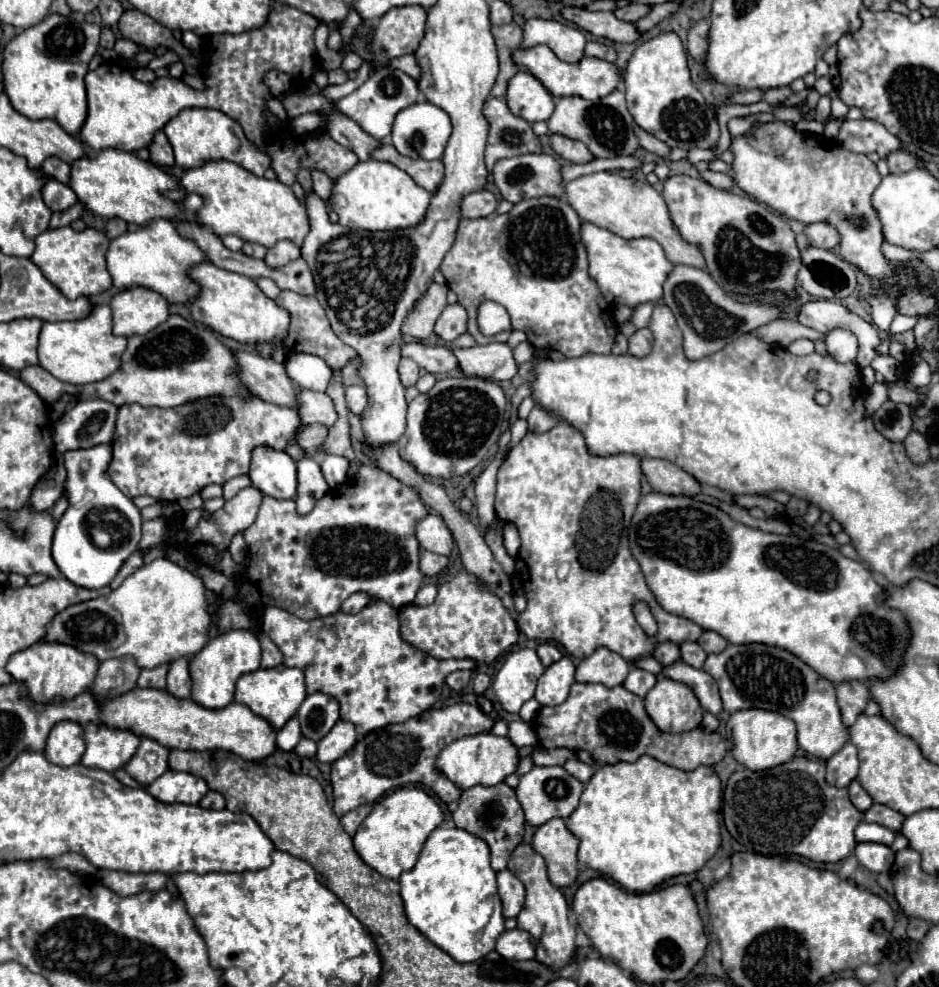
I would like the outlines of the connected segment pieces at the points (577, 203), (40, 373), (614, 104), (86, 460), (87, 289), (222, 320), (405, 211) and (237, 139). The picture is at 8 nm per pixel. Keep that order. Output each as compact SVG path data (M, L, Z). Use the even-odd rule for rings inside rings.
M594 172L594 174L580 176L566 184L566 202L578 212L578 216L584 222L606 228L626 240L652 238L664 248L666 258L672 264L686 264L686 266L706 270L702 248L698 244L686 242L680 236L674 222L670 220L664 198L648 182L638 182L634 178L622 178L620 174L614 174L614 172Z
M178 314L170 316L164 324L156 326L148 334L136 334L128 338L128 348L122 354L122 366L106 380L74 386L56 380L42 366L28 366L20 370L24 380L46 404L56 402L60 394L86 394L86 398L104 398L114 406L142 404L158 408L174 408L208 396L242 396L248 398L252 392L240 378L240 366L234 352L220 342L220 338L206 326L186 320Z
M614 90L598 102L584 100L580 96L556 98L556 110L548 120L550 134L562 134L572 140L580 140L596 158L616 158L616 156L634 156L640 150L636 136L636 122L630 116L624 100L624 92Z
M110 444L68 450L64 452L64 466L66 460L66 492L70 506L58 520L52 544L52 558L58 564L62 576L68 578L72 584L98 590L114 580L124 560L138 548L142 534L142 516L140 510L132 504L132 500L124 496L108 476L108 466L112 460ZM92 530L108 532L112 538L112 546L96 546L96 542L92 540Z
M62 226L62 228L46 230L36 238L36 250L30 256L30 260L66 298L96 296L112 286L112 276L106 268L108 246L110 246L110 238L102 230L86 228L82 232L76 232L70 226Z
M210 262L198 264L190 270L190 276L202 286L200 294L190 302L190 312L198 322L204 322L214 332L234 338L240 344L276 344L272 352L272 360L286 360L284 338L290 328L290 314L282 306L278 306L272 298L268 298L252 278L244 274L236 274L230 270L220 270Z
M368 158L366 162L358 162L346 174L334 180L328 206L338 214L342 226L376 232L376 230L396 230L416 226L424 218L430 198L432 194L420 188L398 166Z
M184 108L178 116L174 116L164 126L164 134L174 148L176 166L180 166L184 170L200 168L200 166L204 166L208 162L216 162L216 160L228 160L228 162L240 164L242 168L250 170L256 176L264 176L264 172L272 166L270 156L266 152L262 152L258 146L254 146L244 136L240 124L236 120L232 120L230 116L226 116L224 112L214 110L214 108Z

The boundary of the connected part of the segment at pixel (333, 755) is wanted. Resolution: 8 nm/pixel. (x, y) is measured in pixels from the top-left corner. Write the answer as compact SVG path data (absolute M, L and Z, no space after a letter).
M340 720L340 722L336 722L336 726L318 742L316 758L318 758L320 762L332 764L332 762L338 760L340 756L344 756L354 744L356 744L356 730L354 730L352 722Z

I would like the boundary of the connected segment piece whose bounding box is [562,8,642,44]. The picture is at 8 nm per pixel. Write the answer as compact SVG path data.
M564 8L562 16L576 26L588 30L594 36L608 38L612 42L636 42L642 32L634 22L622 22L612 12L590 12L586 8Z

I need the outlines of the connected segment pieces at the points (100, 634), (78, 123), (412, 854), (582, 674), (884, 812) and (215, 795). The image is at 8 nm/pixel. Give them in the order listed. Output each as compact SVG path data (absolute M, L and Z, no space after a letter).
M158 558L152 564L146 564L140 570L136 570L132 576L128 576L122 582L122 586L112 590L106 598L100 596L96 600L86 600L62 610L52 620L52 626L48 628L44 640L58 640L76 646L78 650L94 654L100 662L118 656L134 656L140 668L156 668L176 658L192 658L208 644L214 628L214 620L208 610L210 602L206 592L208 590L198 574L182 568L180 564L168 558Z
M50 12L40 24L16 34L2 50L4 92L26 118L56 120L68 134L78 134L86 120L84 76L98 50L100 26Z
M398 788L392 794L384 796L380 802L376 802L374 810L358 826L354 834L354 848L360 858L384 878L398 880L402 872L410 870L416 864L426 838L434 828L440 826L440 822L440 806L422 788Z
M604 648L596 650L596 654L590 654L578 664L576 682L598 682L612 688L622 684L628 672L630 664L624 658L620 658L620 654Z
M872 804L872 810L864 812L864 820L866 822L876 822L882 826L888 826L892 832L900 832L902 824L904 824L904 816L884 804Z
M208 790L208 794L200 800L200 806L202 808L214 808L214 810L222 810L226 806L226 800L220 792L214 792L214 790Z

